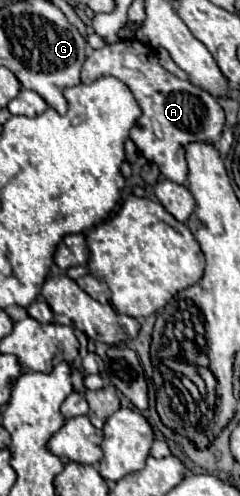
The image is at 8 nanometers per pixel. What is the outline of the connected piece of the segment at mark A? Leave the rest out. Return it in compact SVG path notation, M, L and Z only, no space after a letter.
M120 39L114 45L104 45L102 49L90 51L82 67L82 81L90 83L102 75L112 75L128 85L142 109L138 127L130 131L130 139L136 143L138 151L148 161L156 163L166 179L182 185L188 177L184 145L190 141L216 143L224 125L222 107L208 91L192 85L190 81L180 81L166 71L158 61L156 51L138 39Z

